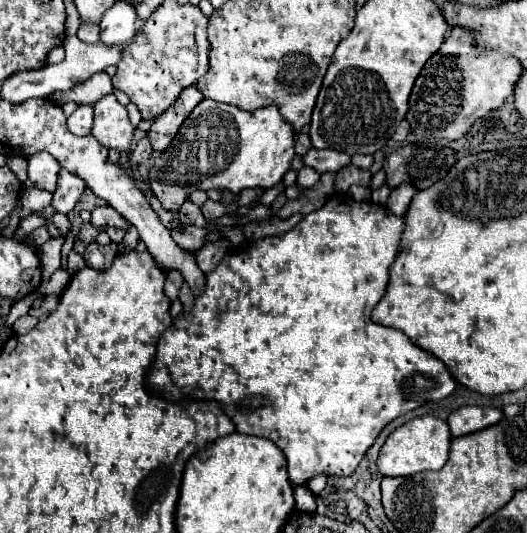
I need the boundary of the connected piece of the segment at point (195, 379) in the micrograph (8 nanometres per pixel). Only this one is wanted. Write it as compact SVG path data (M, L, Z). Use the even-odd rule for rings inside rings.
M331 195L327 203L305 215L303 221L287 231L285 235L265 237L255 241L245 253L239 255L225 255L225 259L219 263L219 267L211 273L207 273L207 287L201 297L195 299L195 307L187 315L179 315L173 325L161 335L157 357L153 361L153 367L147 377L147 387L153 393L159 393L167 397L167 401L181 401L181 399L215 399L223 405L225 413L231 417L239 433L257 435L271 439L287 457L289 467L289 481L293 485L307 483L311 477L325 473L325 475L351 475L359 461L363 459L365 451L375 443L379 431L393 421L399 415L405 415L411 409L417 409L419 405L427 401L439 401L453 393L457 387L457 381L453 375L449 375L449 369L445 369L443 361L437 361L431 353L425 353L419 345L413 345L409 337L395 329L395 327L383 327L375 321L371 321L371 313L375 305L385 295L387 283L389 283L389 267L397 259L399 245L401 245L401 233L403 233L403 217L397 217L389 213L387 207L371 203L371 201L353 201L349 195Z

